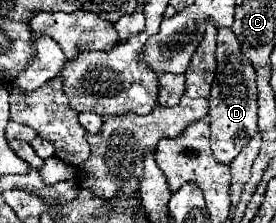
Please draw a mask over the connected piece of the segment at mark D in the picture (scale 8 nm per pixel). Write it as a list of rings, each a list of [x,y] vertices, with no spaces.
[[[221,28],[217,34],[217,74],[209,96],[211,118],[211,150],[215,158],[229,164],[257,132],[257,86],[255,70],[249,58],[241,52],[231,28]]]

